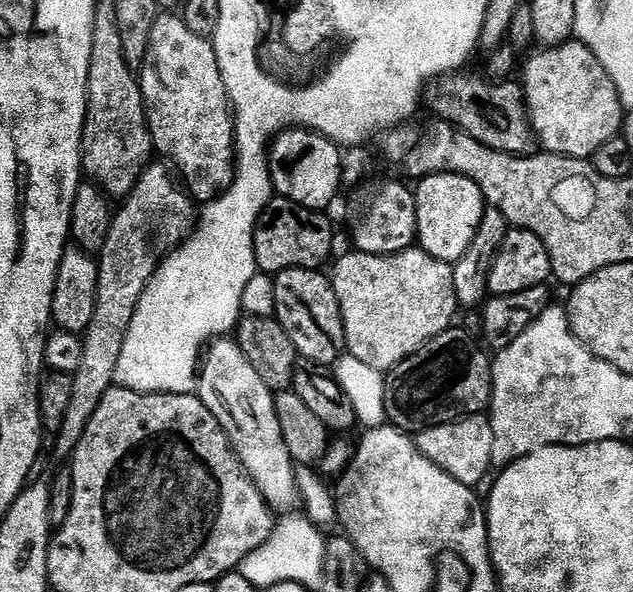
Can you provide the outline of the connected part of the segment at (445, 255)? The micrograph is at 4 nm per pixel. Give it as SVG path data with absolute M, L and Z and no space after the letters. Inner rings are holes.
M433 174L421 179L414 190L416 200L417 245L424 252L436 256L436 260L459 262L468 252L472 240L476 240L476 228L487 208L480 188L463 174Z

